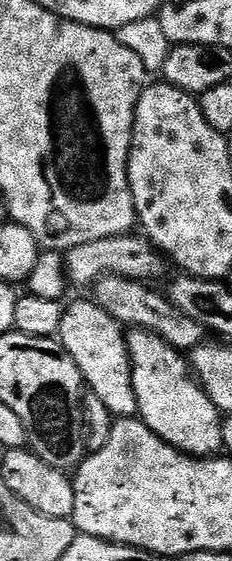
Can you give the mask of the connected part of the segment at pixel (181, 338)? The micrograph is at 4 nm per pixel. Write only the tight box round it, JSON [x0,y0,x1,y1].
[92,276,207,354]

